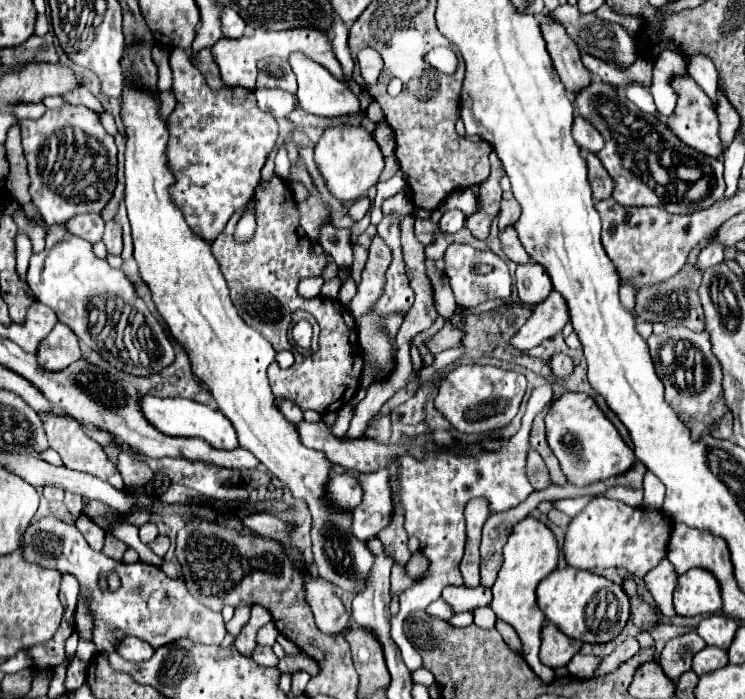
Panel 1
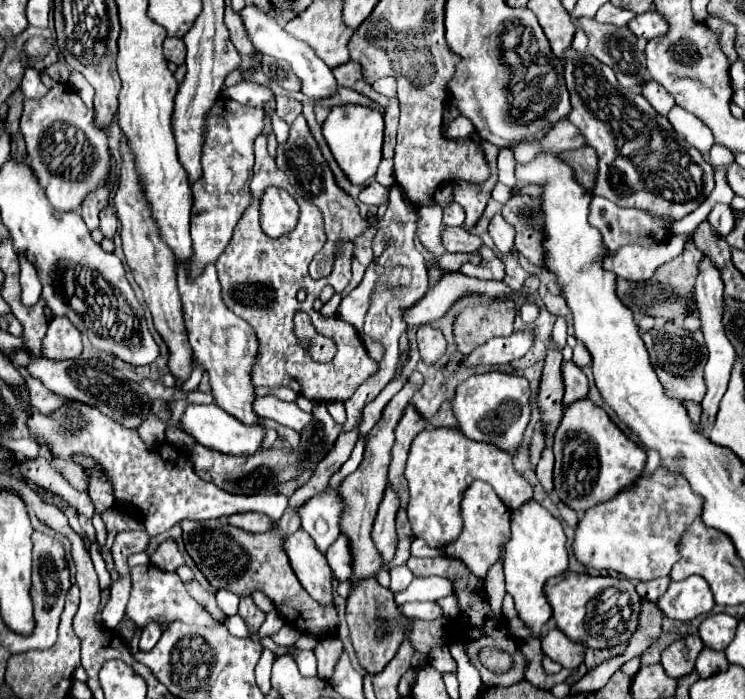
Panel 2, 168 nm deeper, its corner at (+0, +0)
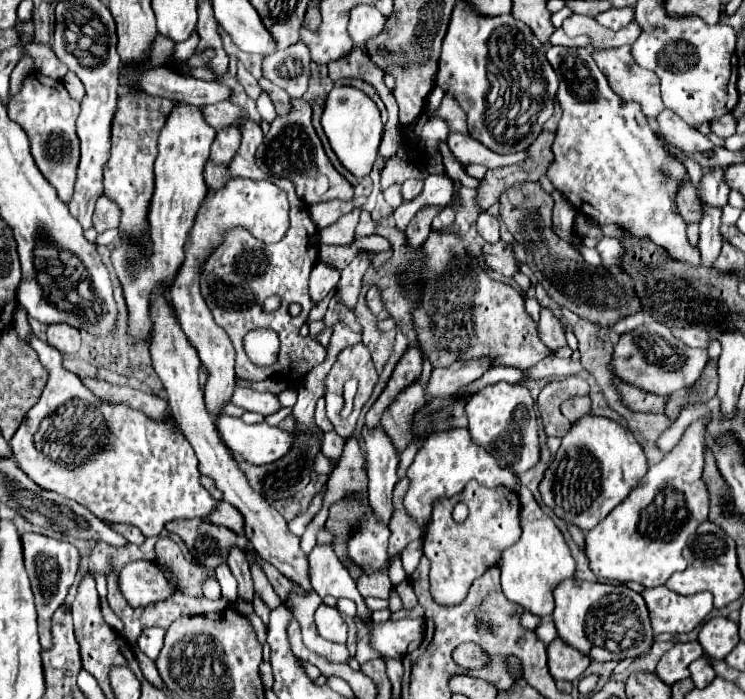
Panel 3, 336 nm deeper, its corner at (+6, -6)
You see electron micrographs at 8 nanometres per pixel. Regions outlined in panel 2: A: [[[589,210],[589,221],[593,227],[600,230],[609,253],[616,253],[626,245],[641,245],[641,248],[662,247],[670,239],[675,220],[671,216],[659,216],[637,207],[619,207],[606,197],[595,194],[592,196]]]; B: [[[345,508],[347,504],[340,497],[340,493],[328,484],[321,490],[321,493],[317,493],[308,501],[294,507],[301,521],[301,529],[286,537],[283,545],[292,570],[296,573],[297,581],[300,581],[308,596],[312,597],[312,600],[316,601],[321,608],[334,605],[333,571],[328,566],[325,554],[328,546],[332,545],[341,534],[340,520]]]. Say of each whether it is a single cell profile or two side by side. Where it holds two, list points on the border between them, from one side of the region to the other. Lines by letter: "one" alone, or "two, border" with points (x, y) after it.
A: one
B: two, border (301, 529), (313, 542), (324, 554)

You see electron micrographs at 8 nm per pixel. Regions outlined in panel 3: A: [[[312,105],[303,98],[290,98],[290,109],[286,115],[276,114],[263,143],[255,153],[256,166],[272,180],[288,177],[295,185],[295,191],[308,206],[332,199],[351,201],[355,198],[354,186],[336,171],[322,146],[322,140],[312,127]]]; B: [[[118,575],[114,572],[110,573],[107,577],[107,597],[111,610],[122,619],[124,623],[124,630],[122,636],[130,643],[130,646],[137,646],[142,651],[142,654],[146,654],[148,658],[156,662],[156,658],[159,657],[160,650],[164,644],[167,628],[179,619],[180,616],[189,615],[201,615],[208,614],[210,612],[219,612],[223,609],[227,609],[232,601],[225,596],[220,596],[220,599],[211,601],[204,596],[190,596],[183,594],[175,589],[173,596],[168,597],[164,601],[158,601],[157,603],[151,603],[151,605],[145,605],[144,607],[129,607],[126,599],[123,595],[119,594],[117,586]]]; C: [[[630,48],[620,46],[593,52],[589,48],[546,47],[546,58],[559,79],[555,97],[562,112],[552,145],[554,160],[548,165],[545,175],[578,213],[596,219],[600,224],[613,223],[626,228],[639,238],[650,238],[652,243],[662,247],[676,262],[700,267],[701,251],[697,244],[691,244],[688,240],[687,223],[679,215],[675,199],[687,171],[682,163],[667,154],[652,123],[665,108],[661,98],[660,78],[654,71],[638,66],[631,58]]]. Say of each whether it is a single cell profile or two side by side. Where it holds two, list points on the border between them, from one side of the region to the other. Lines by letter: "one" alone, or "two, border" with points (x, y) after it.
A: one
B: two, border (166, 629), (158, 625), (148, 625), (139, 634), (136, 641), (137, 645)
C: two, border (592, 51), (593, 60), (609, 86), (623, 99), (636, 102), (641, 112), (652, 121)

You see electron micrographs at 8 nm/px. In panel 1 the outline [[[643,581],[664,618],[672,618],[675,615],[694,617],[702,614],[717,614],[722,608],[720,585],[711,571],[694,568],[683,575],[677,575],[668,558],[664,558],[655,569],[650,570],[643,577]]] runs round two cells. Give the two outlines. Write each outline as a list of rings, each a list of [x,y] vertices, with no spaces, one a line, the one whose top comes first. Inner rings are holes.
[[[664,558],[655,569],[650,570],[643,577],[643,584],[652,597],[664,618],[672,618],[677,615],[673,607],[673,593],[678,582],[676,571]]]
[[[699,568],[679,575],[673,593],[673,607],[682,617],[720,613],[722,598],[716,577],[711,571]]]

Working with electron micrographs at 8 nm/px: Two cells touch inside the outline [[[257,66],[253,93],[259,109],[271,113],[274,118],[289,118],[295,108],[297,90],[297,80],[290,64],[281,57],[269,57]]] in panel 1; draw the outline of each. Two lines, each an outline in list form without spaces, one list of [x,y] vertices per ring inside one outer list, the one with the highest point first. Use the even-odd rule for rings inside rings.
[[[269,57],[261,60],[257,66],[256,87],[277,88],[287,93],[296,93],[297,80],[287,60]]]
[[[255,87],[253,93],[260,110],[271,113],[274,118],[289,118],[295,108],[295,94],[277,88]]]

